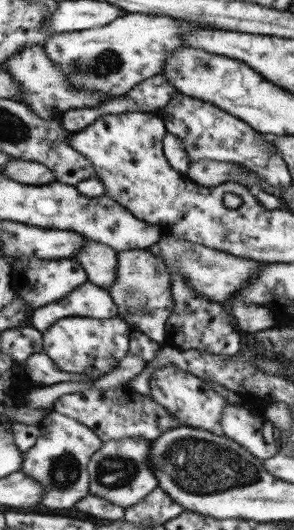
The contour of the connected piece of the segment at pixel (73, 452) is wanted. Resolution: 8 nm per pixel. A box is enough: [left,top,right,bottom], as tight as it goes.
[19,411,102,513]

